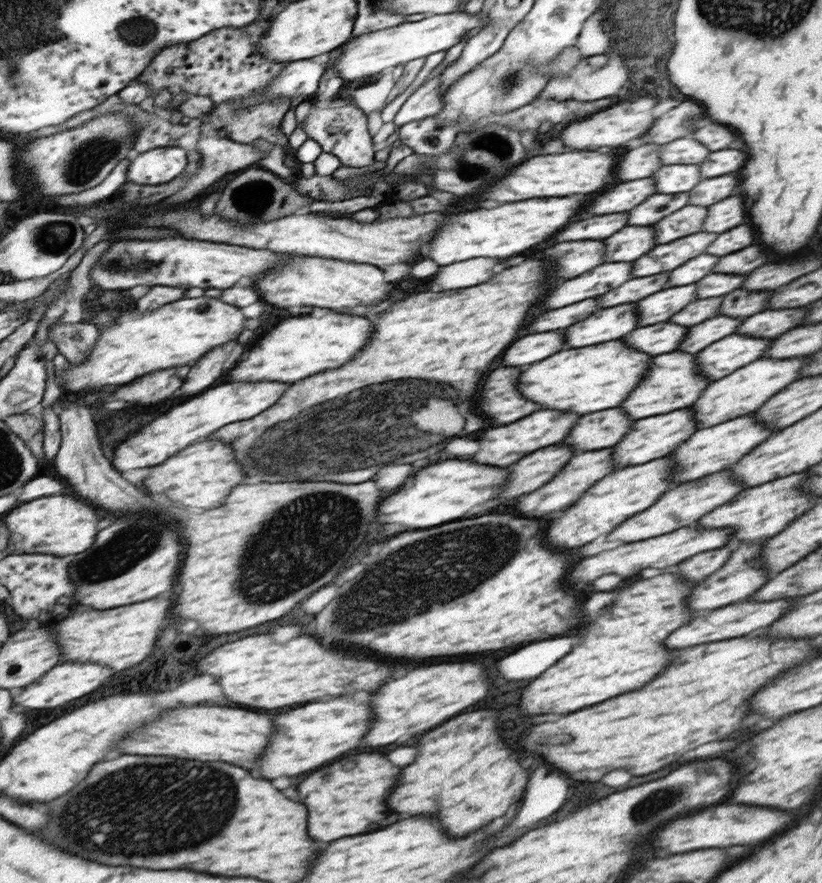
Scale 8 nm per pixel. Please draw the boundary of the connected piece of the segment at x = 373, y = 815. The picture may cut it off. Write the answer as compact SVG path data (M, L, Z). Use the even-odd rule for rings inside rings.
M358 754L358 756L344 758L328 768L322 768L320 780L318 780L318 772L314 772L298 788L300 800L306 802L310 810L312 838L334 842L346 836L366 834L382 826L388 826L396 818L390 818L384 796L392 790L398 774L400 774L400 768L390 764L380 754ZM318 806L320 806L320 812L318 812Z

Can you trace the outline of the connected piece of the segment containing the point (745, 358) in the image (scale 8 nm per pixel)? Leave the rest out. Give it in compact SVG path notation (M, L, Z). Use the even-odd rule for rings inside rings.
M732 334L710 344L698 354L698 366L702 370L702 376L712 382L726 376L728 372L738 370L744 364L750 364L752 360L758 360L764 354L762 350L768 346L768 342L770 340Z

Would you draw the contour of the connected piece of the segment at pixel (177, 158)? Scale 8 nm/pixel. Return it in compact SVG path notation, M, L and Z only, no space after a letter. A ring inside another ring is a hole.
M166 147L135 154L128 169L128 181L144 185L172 182L188 168L188 154L185 148Z

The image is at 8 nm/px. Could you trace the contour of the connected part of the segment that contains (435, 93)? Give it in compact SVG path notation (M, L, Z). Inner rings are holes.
M442 74L434 76L423 86L414 91L401 106L393 122L399 128L408 122L420 121L428 116L435 116L442 109L440 86L443 84Z

